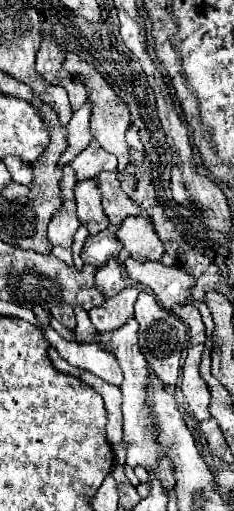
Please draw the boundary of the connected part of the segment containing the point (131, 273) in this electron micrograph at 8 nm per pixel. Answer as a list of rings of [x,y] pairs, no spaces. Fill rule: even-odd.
[[[127,258],[123,268],[127,278],[149,290],[165,310],[171,310],[175,304],[185,304],[195,284],[195,278],[183,268],[165,266],[161,262],[137,262]]]

